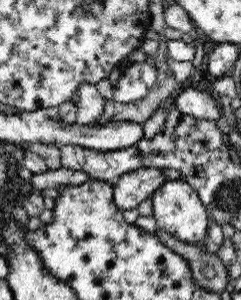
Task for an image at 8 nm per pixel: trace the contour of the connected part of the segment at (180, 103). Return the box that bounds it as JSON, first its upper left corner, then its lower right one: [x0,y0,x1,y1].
[173,87,224,121]

